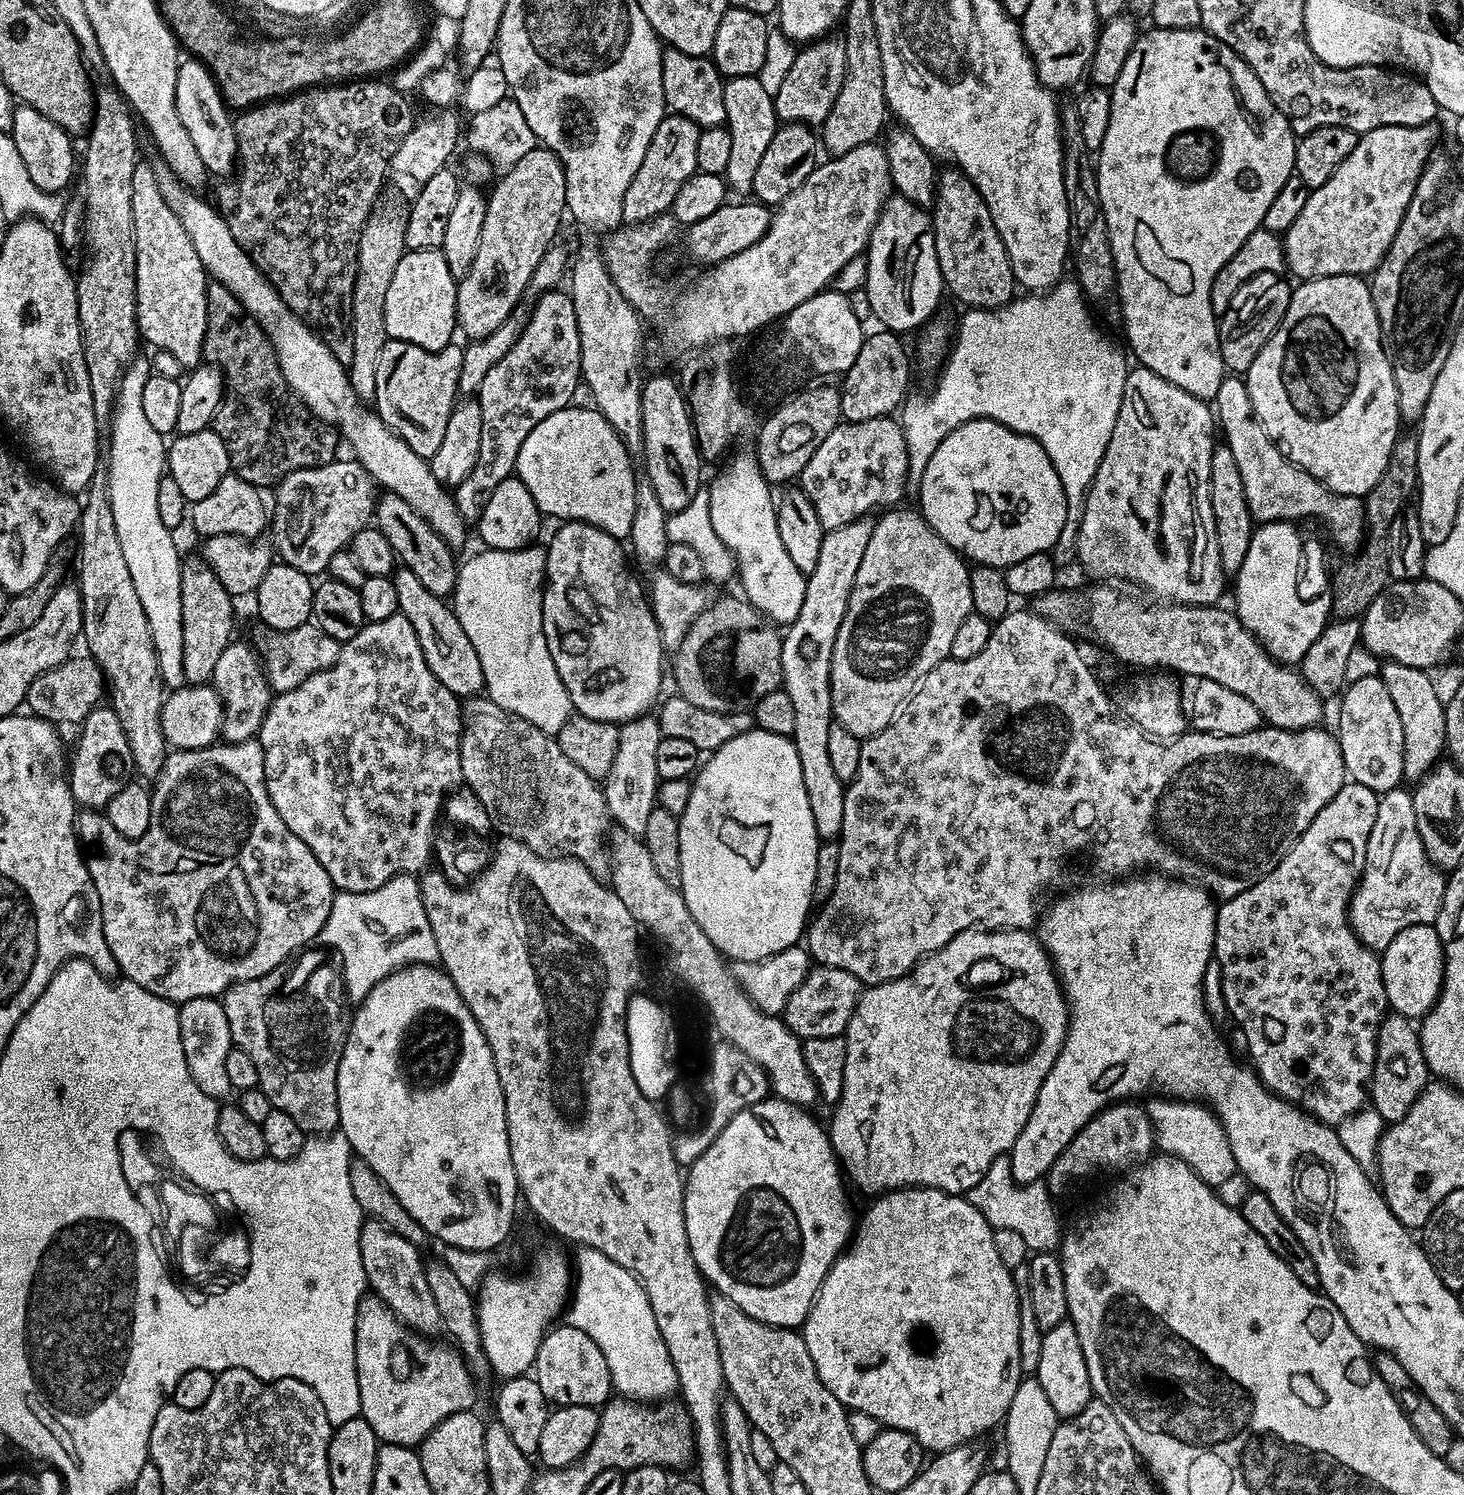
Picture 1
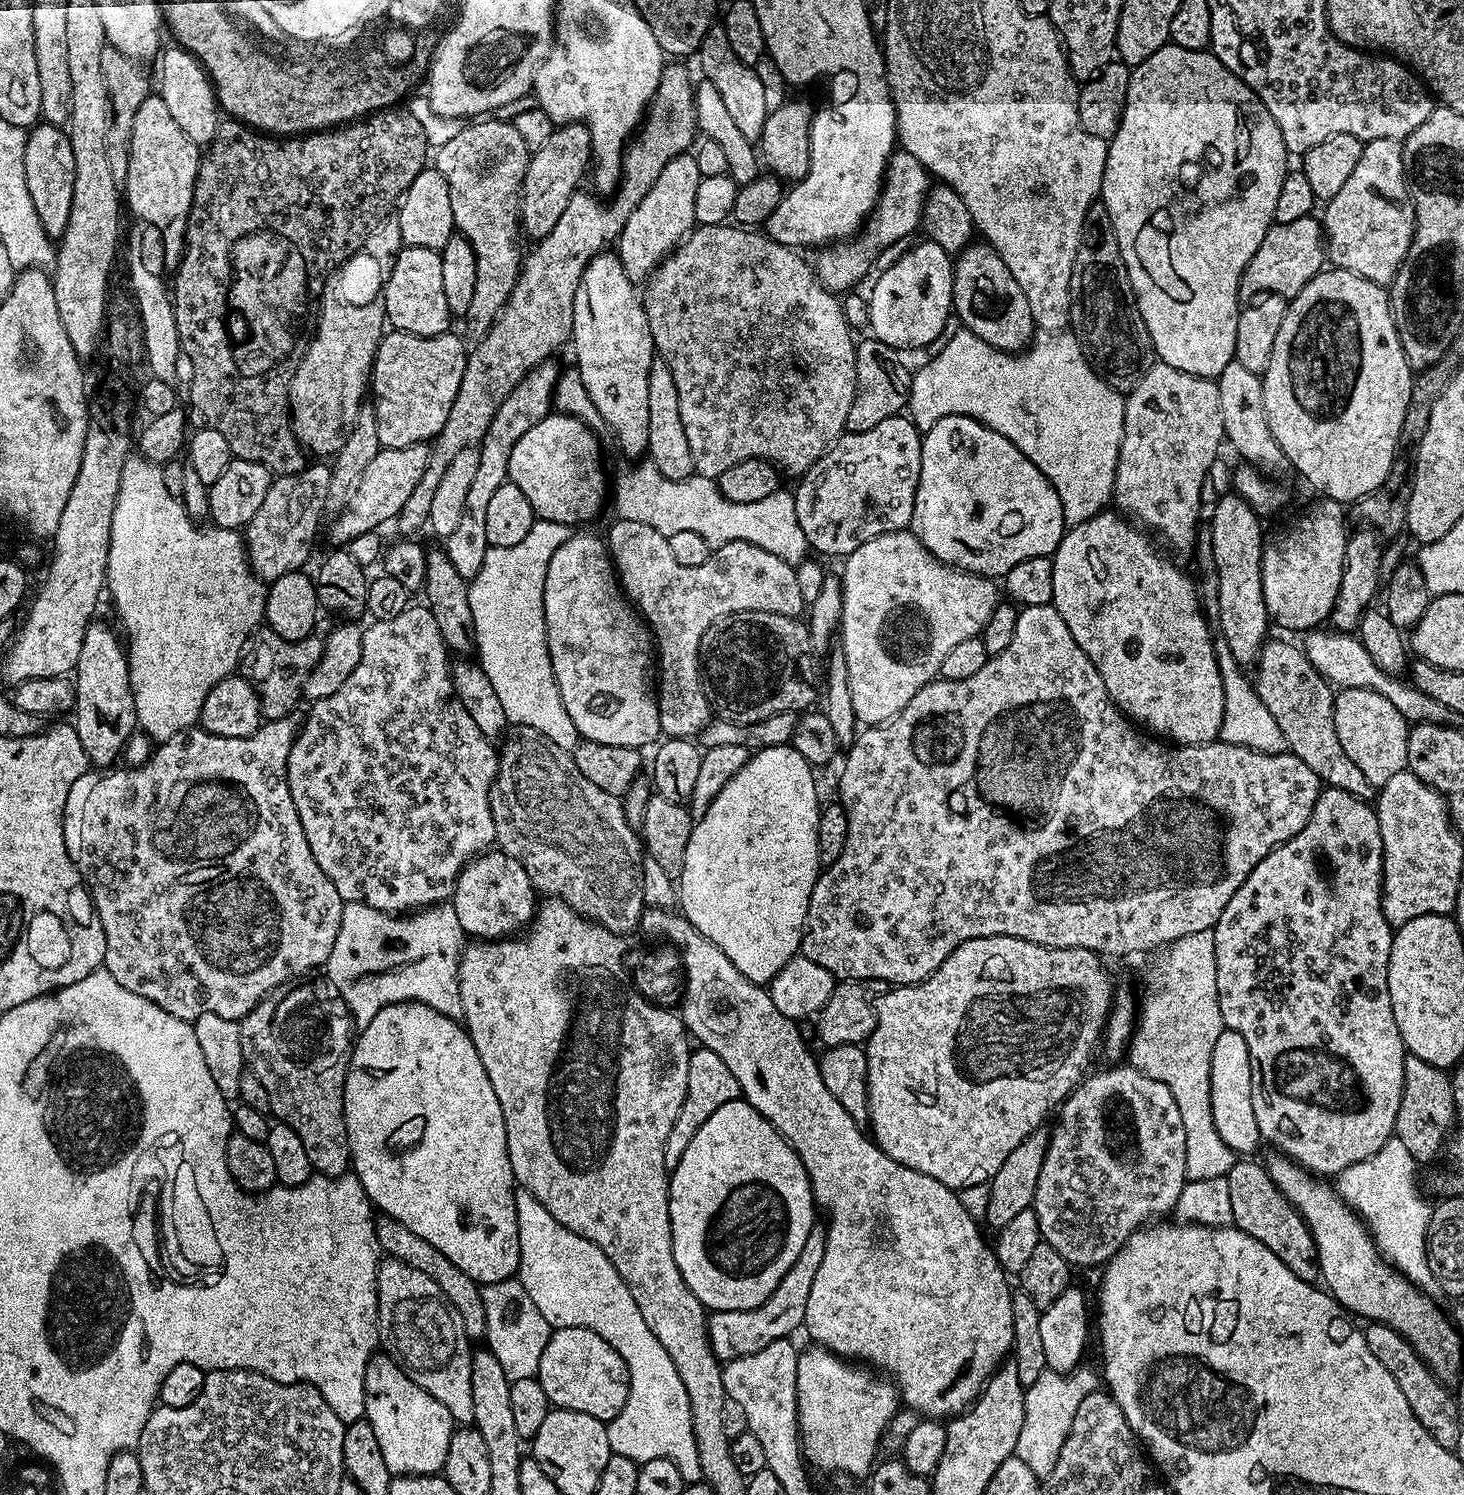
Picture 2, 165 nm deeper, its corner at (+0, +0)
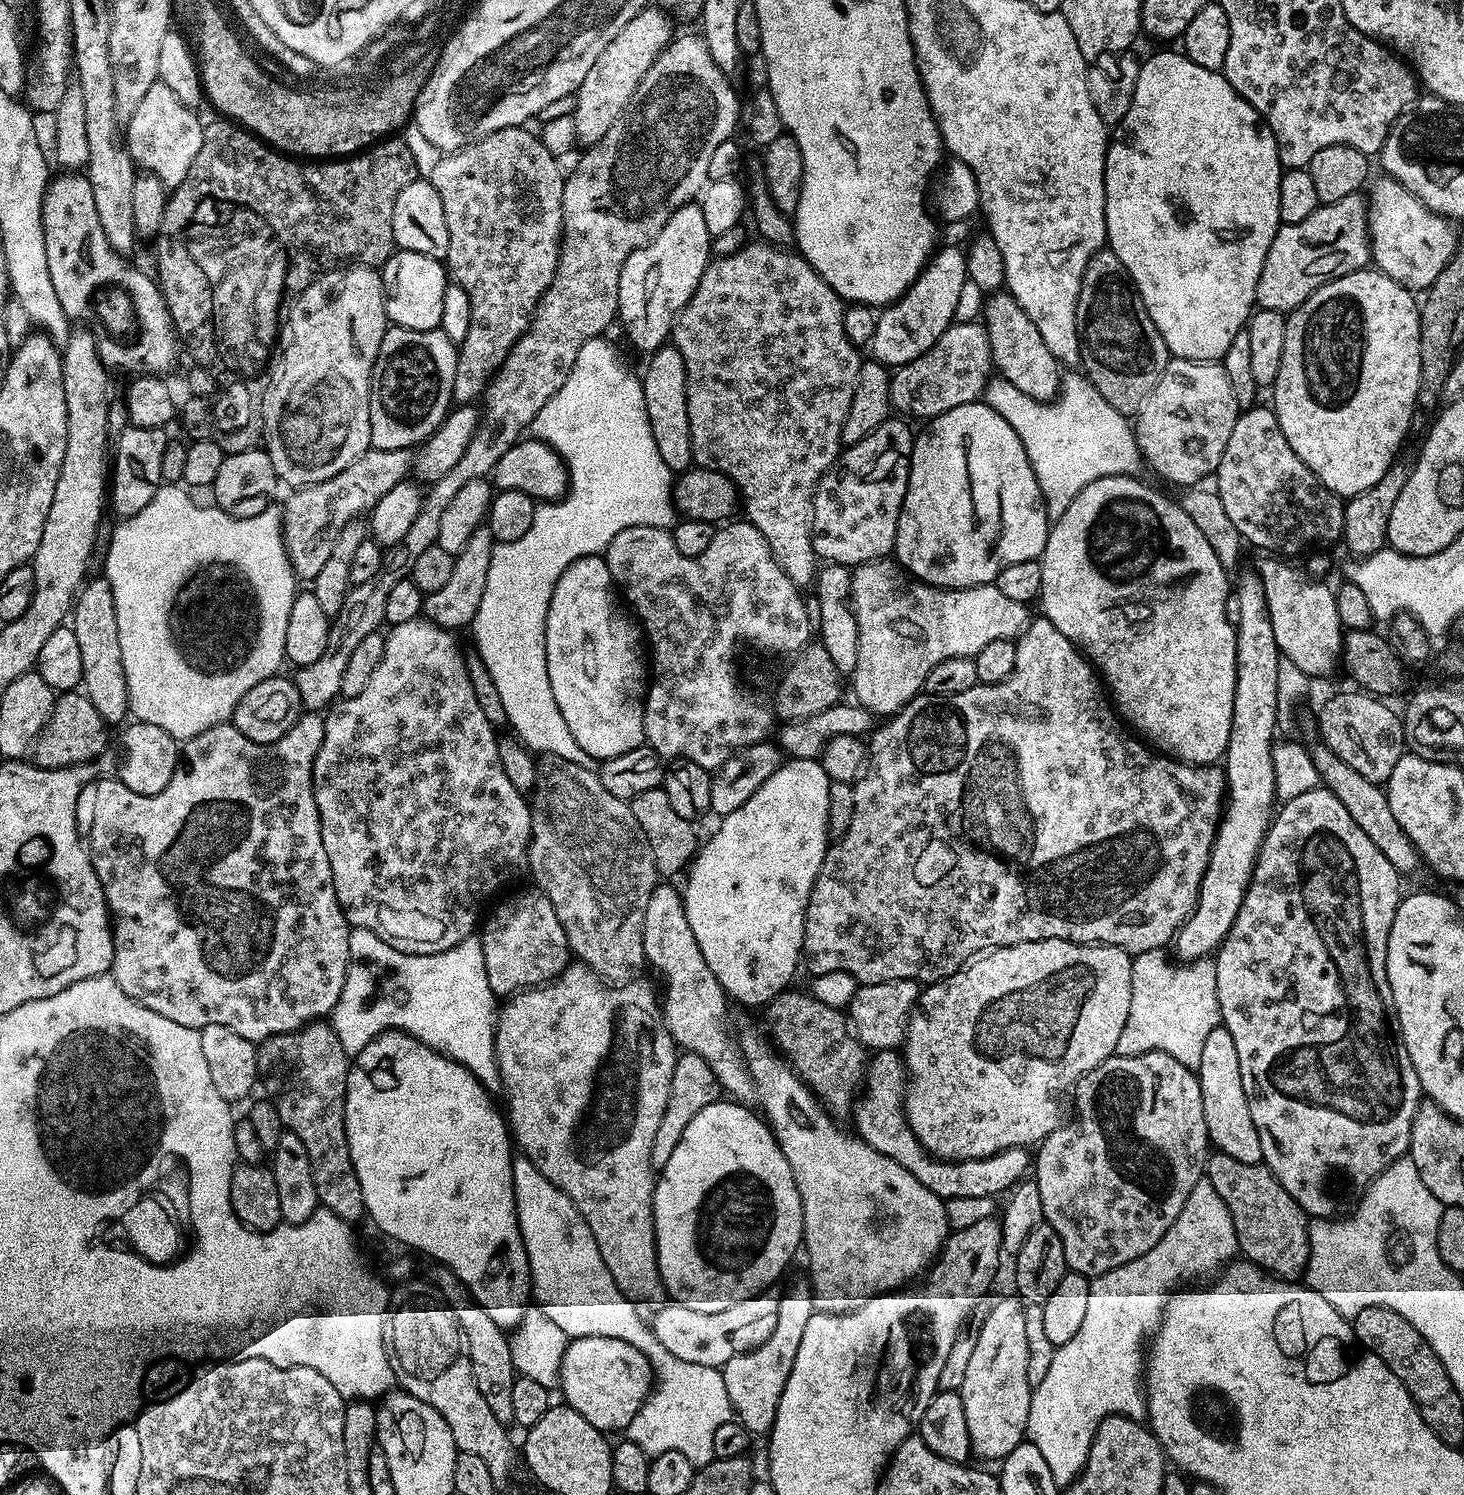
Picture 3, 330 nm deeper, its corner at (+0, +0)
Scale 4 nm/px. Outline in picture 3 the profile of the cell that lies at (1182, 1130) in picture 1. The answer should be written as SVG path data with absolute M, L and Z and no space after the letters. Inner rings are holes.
M1156 949L1139 952L1133 957L1130 1009L1115 1053L1130 1057L1162 1051L1194 1070L1201 1064L1207 1035L1221 1025L1216 966L1205 958L1173 967L1165 954L1163 949Z

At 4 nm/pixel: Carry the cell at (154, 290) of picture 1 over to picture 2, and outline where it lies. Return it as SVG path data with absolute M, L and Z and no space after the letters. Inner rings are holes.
M150 94L138 106L138 115L134 118L134 134L130 138L130 158L128 159L128 173L126 182L122 186L122 196L126 201L126 208L133 212L140 220L145 220L152 228L160 231L159 239L162 241L162 251L168 266L180 263L184 253L185 230L187 216L190 214L196 175L200 169L201 145L195 144L186 133L174 122L166 102L159 94Z

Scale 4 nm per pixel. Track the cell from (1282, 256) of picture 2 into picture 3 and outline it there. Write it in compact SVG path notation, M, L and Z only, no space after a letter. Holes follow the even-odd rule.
M1363 195L1347 196L1311 212L1297 224L1281 223L1268 247L1260 281L1256 283L1256 304L1269 312L1291 313L1329 280L1347 272L1359 272L1370 260L1369 209Z

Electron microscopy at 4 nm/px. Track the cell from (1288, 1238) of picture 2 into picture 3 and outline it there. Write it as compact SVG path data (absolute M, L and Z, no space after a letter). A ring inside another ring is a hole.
M1213 1151L1208 1158L1206 1179L1226 1202L1226 1210L1230 1210L1239 1255L1273 1276L1290 1281L1303 1277L1310 1258L1310 1217L1286 1194L1275 1174L1263 1163L1238 1162L1230 1154Z

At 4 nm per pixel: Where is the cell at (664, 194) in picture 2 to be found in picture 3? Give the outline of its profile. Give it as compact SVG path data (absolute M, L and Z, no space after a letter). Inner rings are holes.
M696 202L677 208L651 244L645 244L628 255L620 271L620 289L616 299L619 323L624 323L628 340L634 347L651 354L667 341L664 339L668 331L670 336L678 313L695 297L696 287L700 285L709 263L710 233Z

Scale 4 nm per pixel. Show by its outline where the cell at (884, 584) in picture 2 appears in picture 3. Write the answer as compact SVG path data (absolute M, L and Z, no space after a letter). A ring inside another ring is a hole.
M892 558L870 560L867 564L859 565L852 572L852 610L855 612L856 621L858 622L858 662L856 663L856 669L850 673L852 688L856 691L854 700L861 708L868 709L869 712L880 718L891 717L899 712L905 704L909 704L915 696L921 695L926 682L926 674L930 674L930 670L934 666L938 666L938 662L946 662L946 658L958 658L959 656L975 658L978 650L982 650L982 646L990 646L999 640L1016 640L1030 623L1030 615L1028 616L1029 605L1014 602L1014 598L1006 598L1006 594L1002 594L1002 590L998 590L995 583L979 584L973 588L935 588L933 584L924 584L915 576L909 576L907 571L901 568L899 563Z

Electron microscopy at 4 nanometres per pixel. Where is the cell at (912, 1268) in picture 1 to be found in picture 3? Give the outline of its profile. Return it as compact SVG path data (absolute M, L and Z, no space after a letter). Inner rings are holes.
M744 1028L738 1032L738 1043L756 1087L758 1104L764 1107L763 1117L776 1135L786 1162L790 1162L802 1198L802 1248L805 1253L808 1251L808 1268L812 1271L810 1287L817 1309L821 1312L850 1312L858 1302L869 1297L903 1289L907 1280L914 1279L920 1271L923 1273L935 1261L950 1235L945 1201L926 1190L926 1186L922 1186L910 1170L898 1166L894 1158L878 1154L878 1150L851 1131L843 1132L819 1098L792 1071L792 1065L776 1051L767 1035L761 1032L760 1036L756 1028Z

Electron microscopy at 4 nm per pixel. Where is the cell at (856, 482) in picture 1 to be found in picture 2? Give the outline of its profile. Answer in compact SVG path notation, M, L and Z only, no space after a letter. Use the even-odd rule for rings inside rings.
M907 415L891 416L870 430L845 431L822 454L822 458L818 458L818 462L814 462L814 466L810 466L810 470L799 477L797 484L800 485L794 488L794 510L798 510L798 526L802 526L802 534L806 534L806 542L813 553L821 552L816 553L821 557L846 558L858 550L862 542L870 542L870 538L878 538L887 532L905 531L911 525L922 466L921 439L921 429Z

